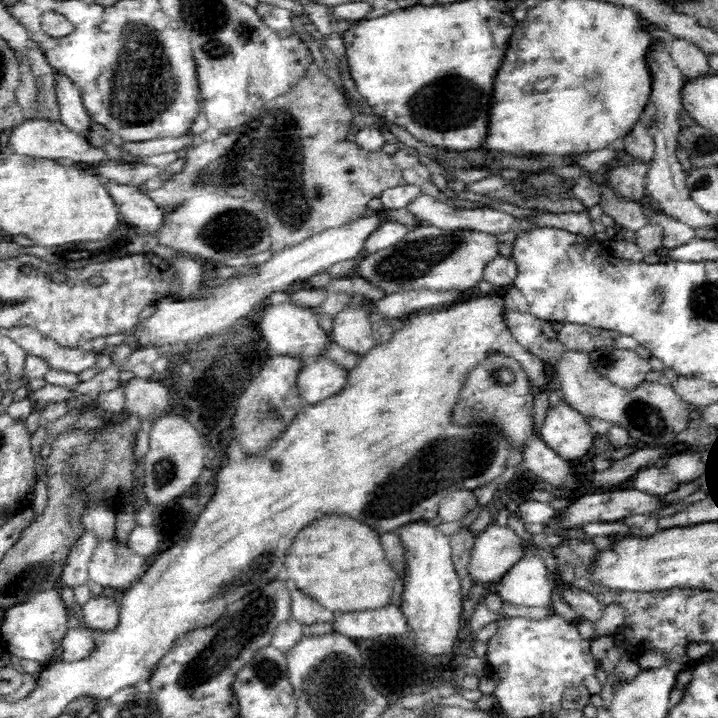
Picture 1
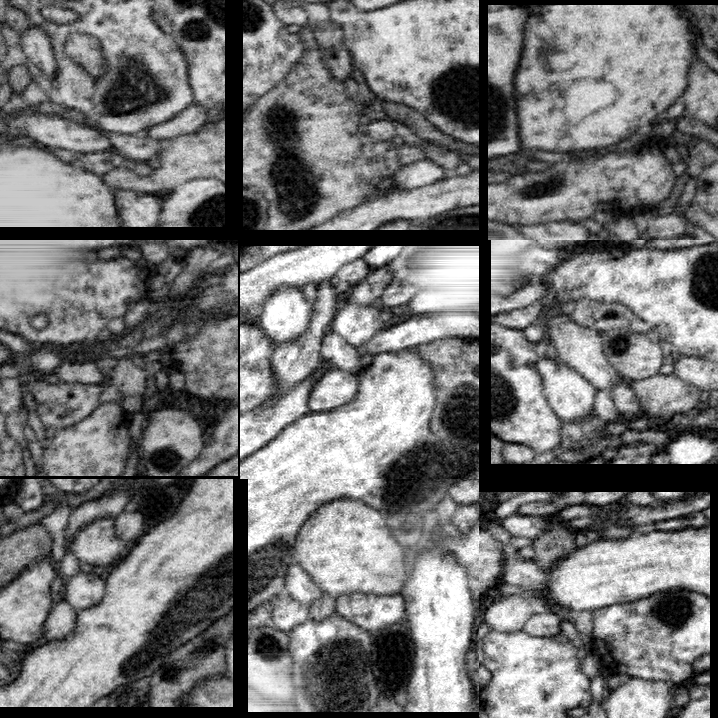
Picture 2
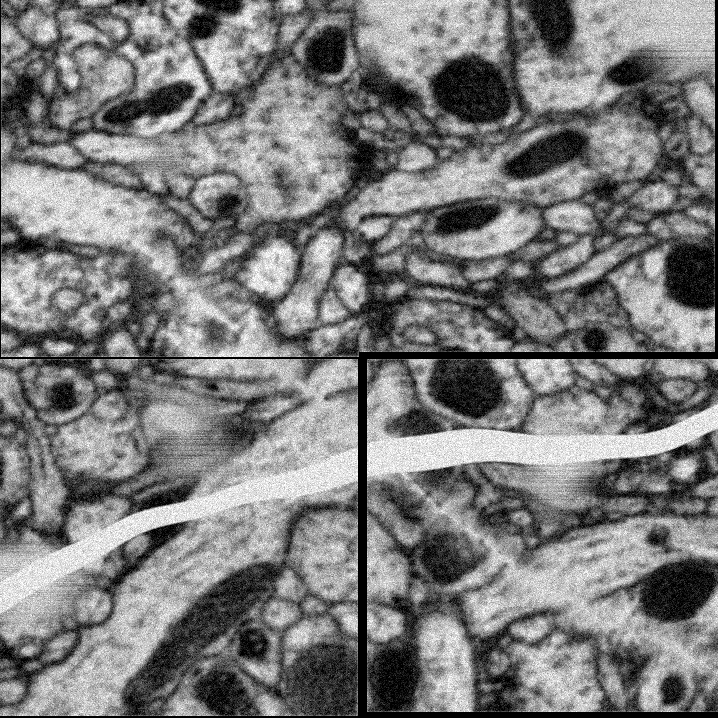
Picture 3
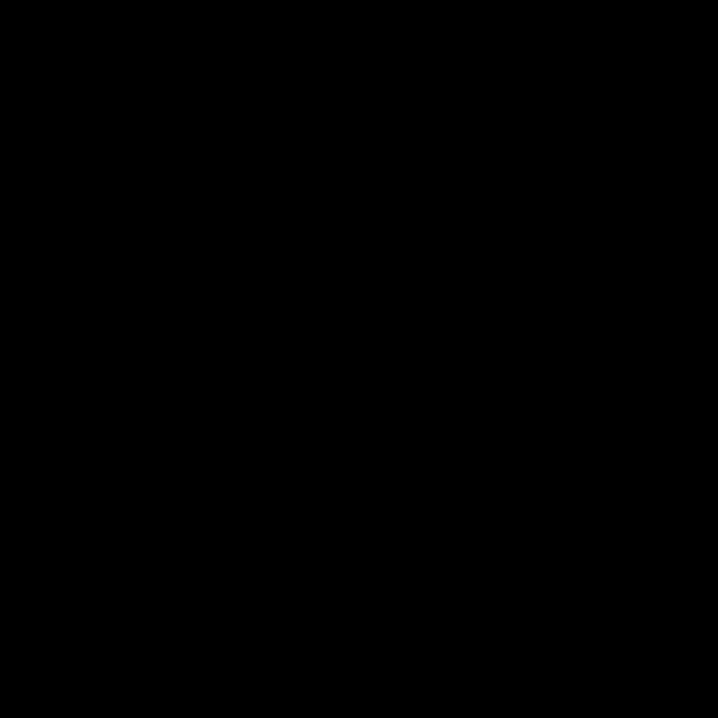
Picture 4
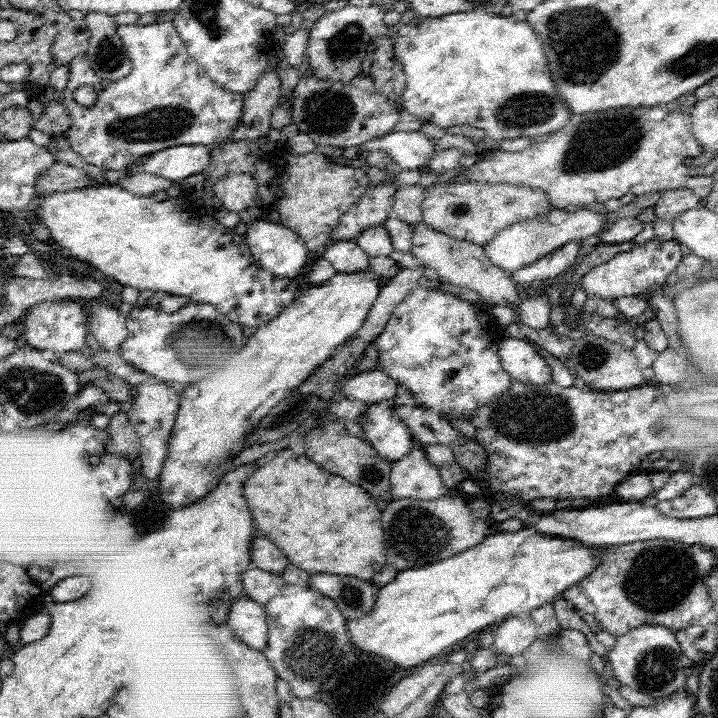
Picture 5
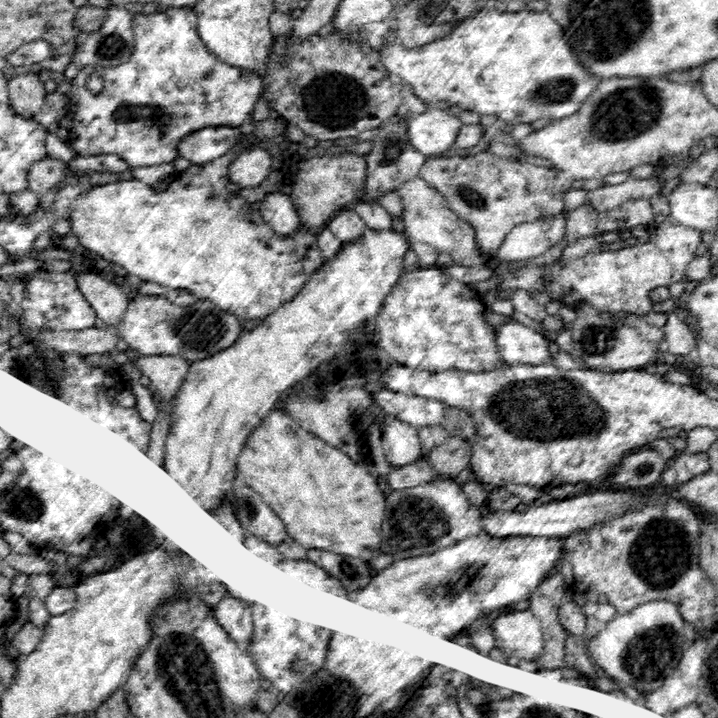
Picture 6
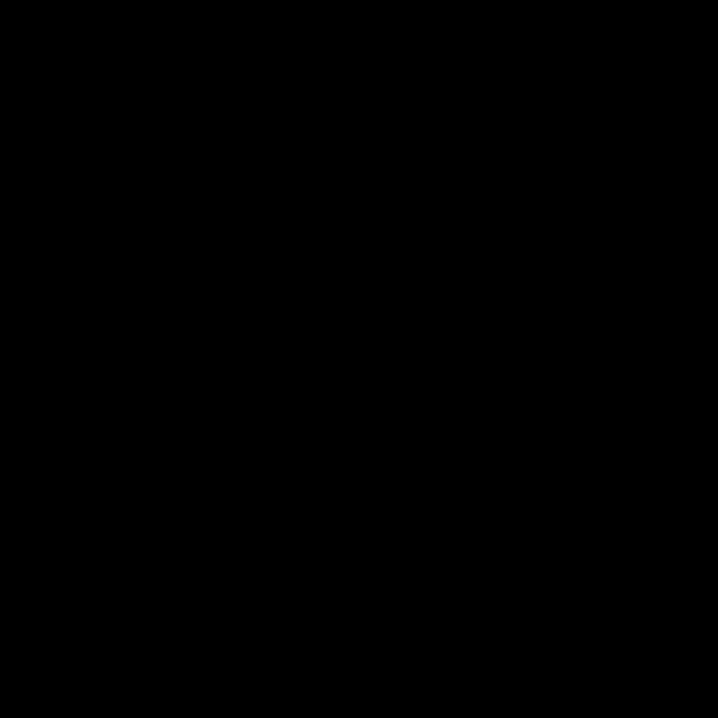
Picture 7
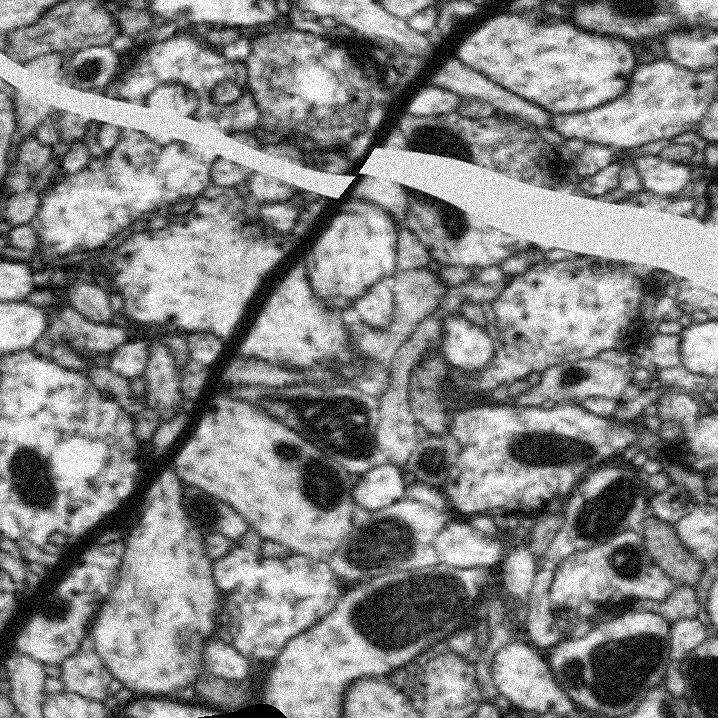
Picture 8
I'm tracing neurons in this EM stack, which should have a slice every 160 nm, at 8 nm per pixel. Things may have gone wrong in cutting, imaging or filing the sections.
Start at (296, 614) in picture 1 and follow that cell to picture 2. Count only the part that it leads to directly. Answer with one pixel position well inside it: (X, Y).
(299, 585)

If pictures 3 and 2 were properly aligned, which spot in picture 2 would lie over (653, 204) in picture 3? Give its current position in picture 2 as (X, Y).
(673, 229)

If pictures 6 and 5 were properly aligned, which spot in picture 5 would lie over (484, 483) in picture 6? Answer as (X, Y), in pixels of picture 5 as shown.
(479, 492)

